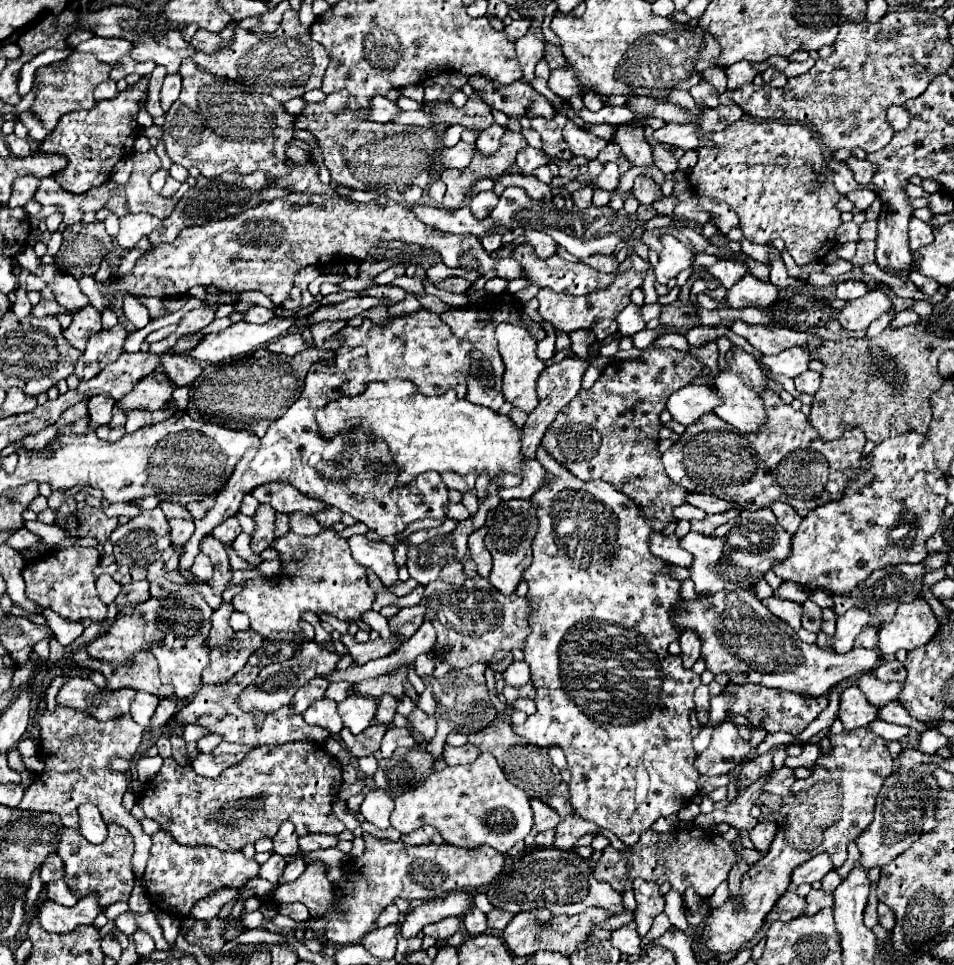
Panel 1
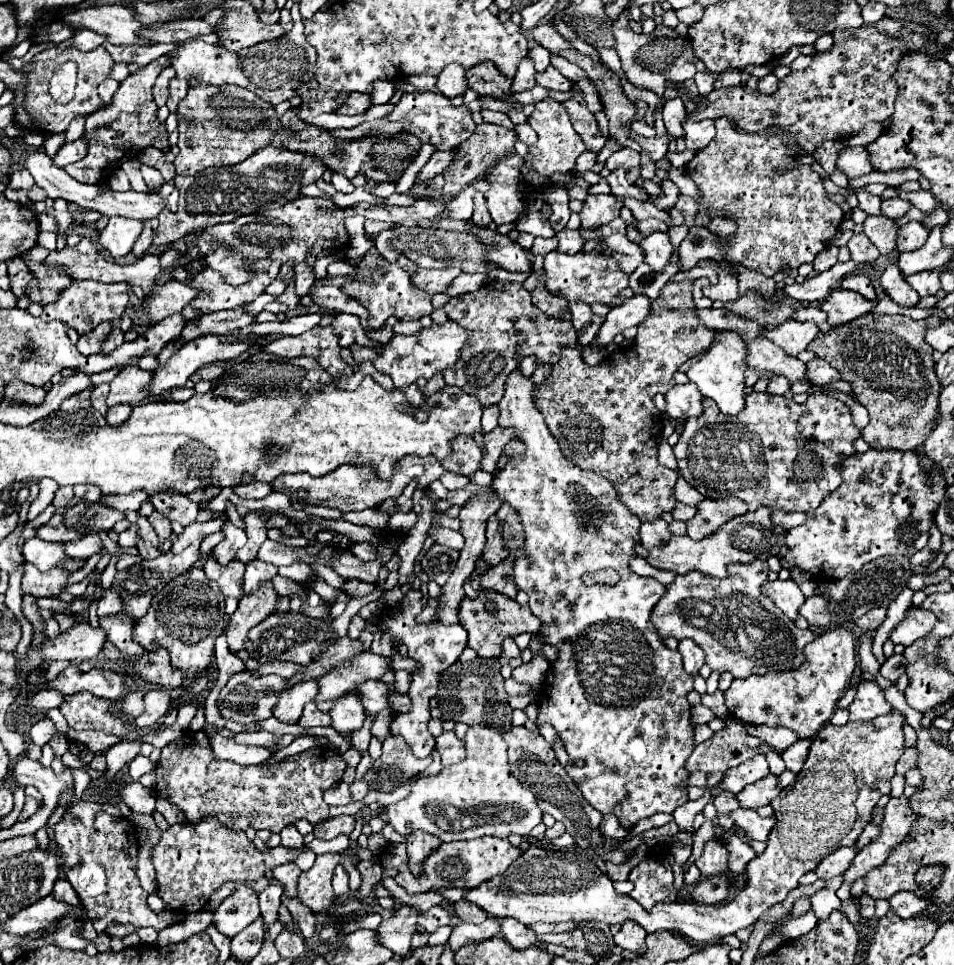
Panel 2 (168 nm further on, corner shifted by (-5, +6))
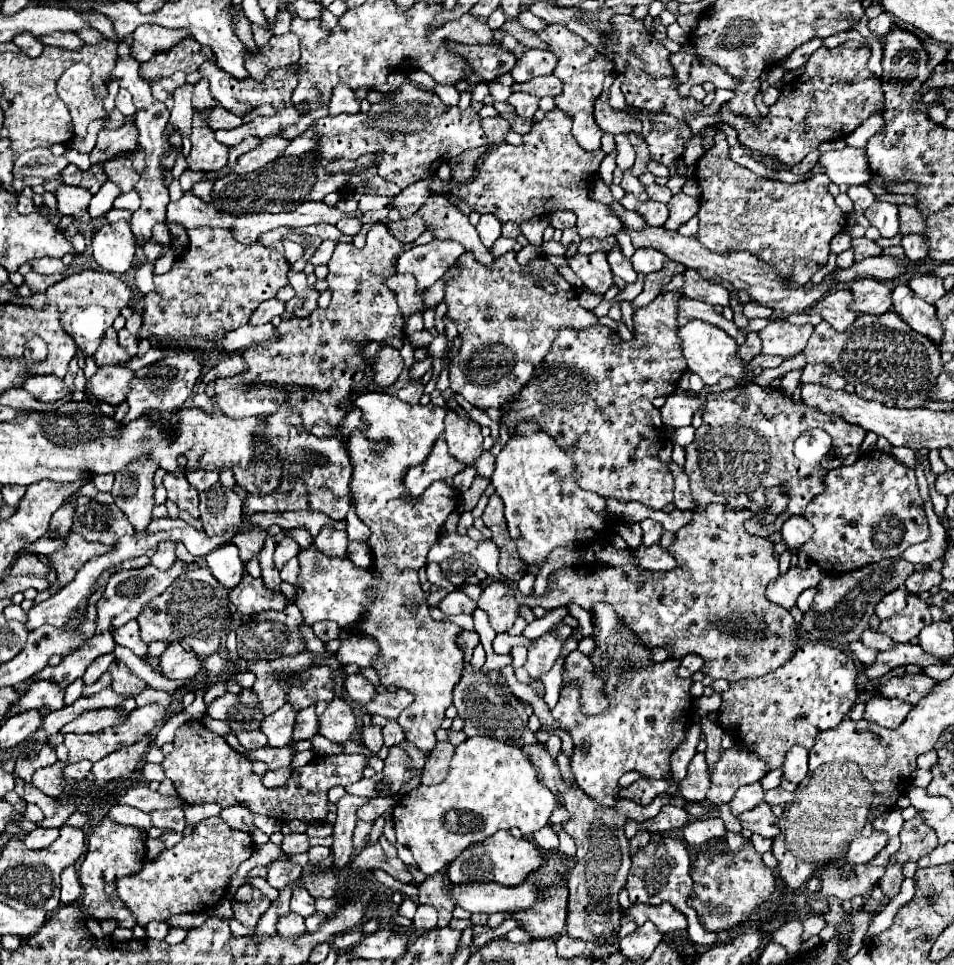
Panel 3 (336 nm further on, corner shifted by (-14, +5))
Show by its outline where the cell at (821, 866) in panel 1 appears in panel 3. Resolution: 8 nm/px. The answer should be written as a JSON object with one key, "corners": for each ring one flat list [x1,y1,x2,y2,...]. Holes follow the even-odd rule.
{"corners":[[874,831,872,837,854,839,854,843,850,843,850,849,846,853,846,863,850,865,870,863,886,843,888,843,888,837,880,831]]}

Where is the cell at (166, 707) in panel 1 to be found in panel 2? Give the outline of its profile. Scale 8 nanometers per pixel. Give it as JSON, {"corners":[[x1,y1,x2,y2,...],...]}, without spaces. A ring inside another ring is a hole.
{"corners":[[149,690,145,692,145,712,137,716,131,724,133,728,147,728,159,722,171,708,171,696,165,690]]}

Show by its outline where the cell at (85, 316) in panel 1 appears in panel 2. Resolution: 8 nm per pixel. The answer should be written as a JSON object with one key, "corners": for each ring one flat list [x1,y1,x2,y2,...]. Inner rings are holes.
{"corners":[[101,322,93,332,89,332,89,334,85,334,85,336,79,338,77,350,83,356,91,356,91,354,101,352,101,342,109,336,109,332,111,332,111,324,109,322]]}

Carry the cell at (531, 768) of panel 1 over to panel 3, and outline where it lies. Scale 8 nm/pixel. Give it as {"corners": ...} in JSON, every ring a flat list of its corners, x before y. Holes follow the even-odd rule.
{"corners":[[544,743,528,745,528,747,524,747,524,751,528,753,530,763,536,767,538,779,542,781,542,785,548,787,562,801,564,809,570,813,570,819,564,821,562,827,566,833,572,835,572,839,576,841,576,847,578,847,578,853,576,853,578,861,576,861,576,867,572,869,570,879,568,879,570,897,568,897,566,935,572,939,590,941,594,945,616,945,616,933,620,931,620,925,618,925,618,907,620,907,618,905,618,891,622,889,626,875,630,871,628,839,622,833,622,827,628,819,642,821,642,819,654,817,660,811,660,807,664,807,666,803,684,807,686,799,678,791,676,795,660,793,646,807,640,807,630,799,628,801,624,799,622,803,618,803,616,809,598,807,598,803,594,803,576,783,572,783,572,785,564,783,560,769,558,769,558,761,554,757,550,757]]}

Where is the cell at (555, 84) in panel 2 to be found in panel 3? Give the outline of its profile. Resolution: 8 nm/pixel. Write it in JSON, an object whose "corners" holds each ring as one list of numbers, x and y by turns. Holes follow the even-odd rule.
{"corners":[[554,75,538,77,538,79,532,79,528,83,514,83,514,91,526,91,526,93,532,93,536,97,544,97,544,95,556,97,562,93,562,81]]}

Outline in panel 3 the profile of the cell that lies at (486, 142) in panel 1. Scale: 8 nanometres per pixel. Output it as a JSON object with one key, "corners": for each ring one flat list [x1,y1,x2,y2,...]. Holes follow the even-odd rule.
{"corners":[[504,113,502,117,506,117,508,119,508,123,510,123,510,127,512,127,512,131,516,131,516,133,522,133,522,135,526,135,528,131,530,131,530,121,524,121,524,119,520,119,518,115,512,115,512,113]]}

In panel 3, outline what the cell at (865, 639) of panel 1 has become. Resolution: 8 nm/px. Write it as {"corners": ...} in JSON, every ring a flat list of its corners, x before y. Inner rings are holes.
{"corners":[[904,585,898,591,892,591,890,595,886,595,878,603,878,607,875,608,876,617,878,619,890,619,892,615,900,613,906,607,906,597,908,597,908,591]]}

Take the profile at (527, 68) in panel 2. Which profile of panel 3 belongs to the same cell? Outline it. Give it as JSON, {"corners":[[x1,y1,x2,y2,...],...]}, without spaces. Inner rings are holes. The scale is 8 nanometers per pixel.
{"corners":[[514,91,508,99,510,105,516,107,516,115,524,121,532,121,534,119,534,111,538,109,538,97,526,93,526,91]]}

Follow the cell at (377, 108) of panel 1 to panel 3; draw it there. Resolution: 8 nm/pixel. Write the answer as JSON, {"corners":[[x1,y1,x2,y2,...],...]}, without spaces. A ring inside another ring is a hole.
{"corners":[[338,85,332,91,332,99,330,99,330,115,356,115,360,113,360,101,354,95,354,91,346,85]]}

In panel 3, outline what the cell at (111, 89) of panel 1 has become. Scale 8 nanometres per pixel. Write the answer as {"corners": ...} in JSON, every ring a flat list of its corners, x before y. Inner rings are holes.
{"corners":[[120,89,120,91,118,91,118,95,116,95,116,109,118,109,124,117,132,117,132,115,134,115,136,107,134,107,134,103,132,103,132,99,130,99,130,93,128,93,126,89]]}

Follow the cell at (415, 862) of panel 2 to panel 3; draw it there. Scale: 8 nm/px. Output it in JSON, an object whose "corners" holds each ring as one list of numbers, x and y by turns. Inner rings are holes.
{"corners":[[442,867,438,873,426,877,424,883,418,885,418,901,422,905,432,905,438,911,438,927,446,927,452,919,452,909,456,907,456,903,450,899,450,895,446,891,450,891,452,883,446,879,444,875,446,867]]}

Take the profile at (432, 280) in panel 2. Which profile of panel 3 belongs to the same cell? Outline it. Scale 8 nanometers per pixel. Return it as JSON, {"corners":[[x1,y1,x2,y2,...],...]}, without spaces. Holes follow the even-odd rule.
{"corners":[[396,273,390,279,390,289,398,295,398,305,406,317,424,309,424,291,418,291,418,281,412,273]]}

